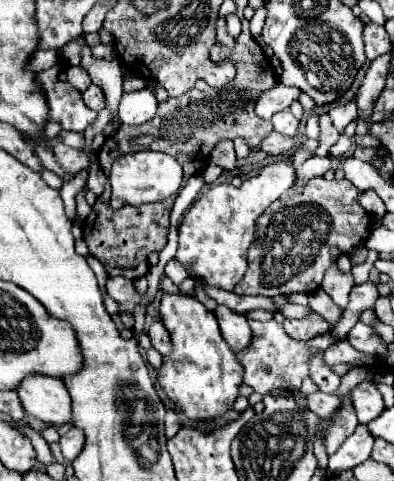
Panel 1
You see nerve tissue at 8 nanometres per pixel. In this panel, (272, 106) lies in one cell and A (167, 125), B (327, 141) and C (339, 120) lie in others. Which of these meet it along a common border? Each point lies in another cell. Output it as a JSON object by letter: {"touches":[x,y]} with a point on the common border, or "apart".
{"A":{"touches":[257,97]},"B":"apart","C":"apart"}

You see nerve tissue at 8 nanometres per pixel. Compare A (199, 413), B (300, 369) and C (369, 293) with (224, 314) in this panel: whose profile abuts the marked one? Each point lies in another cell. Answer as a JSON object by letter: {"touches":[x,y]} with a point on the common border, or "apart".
{"A":{"touches":[221,334]},"B":{"touches":[250,338]},"C":"apart"}

